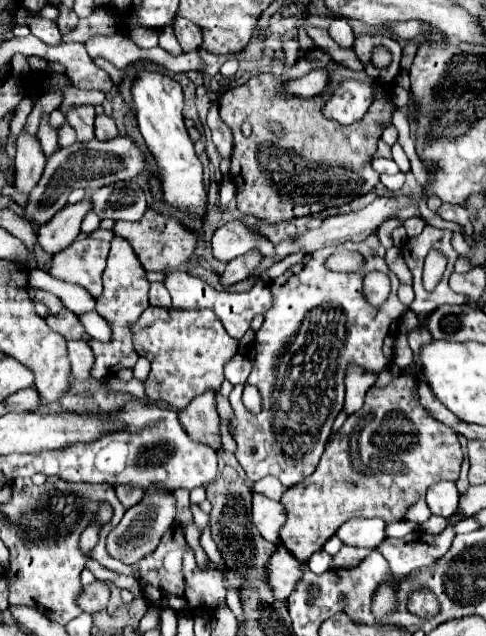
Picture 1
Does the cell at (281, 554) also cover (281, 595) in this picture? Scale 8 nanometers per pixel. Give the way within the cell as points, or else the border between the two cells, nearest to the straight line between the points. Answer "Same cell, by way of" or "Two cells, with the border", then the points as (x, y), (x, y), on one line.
Same cell, by way of (281, 575)

